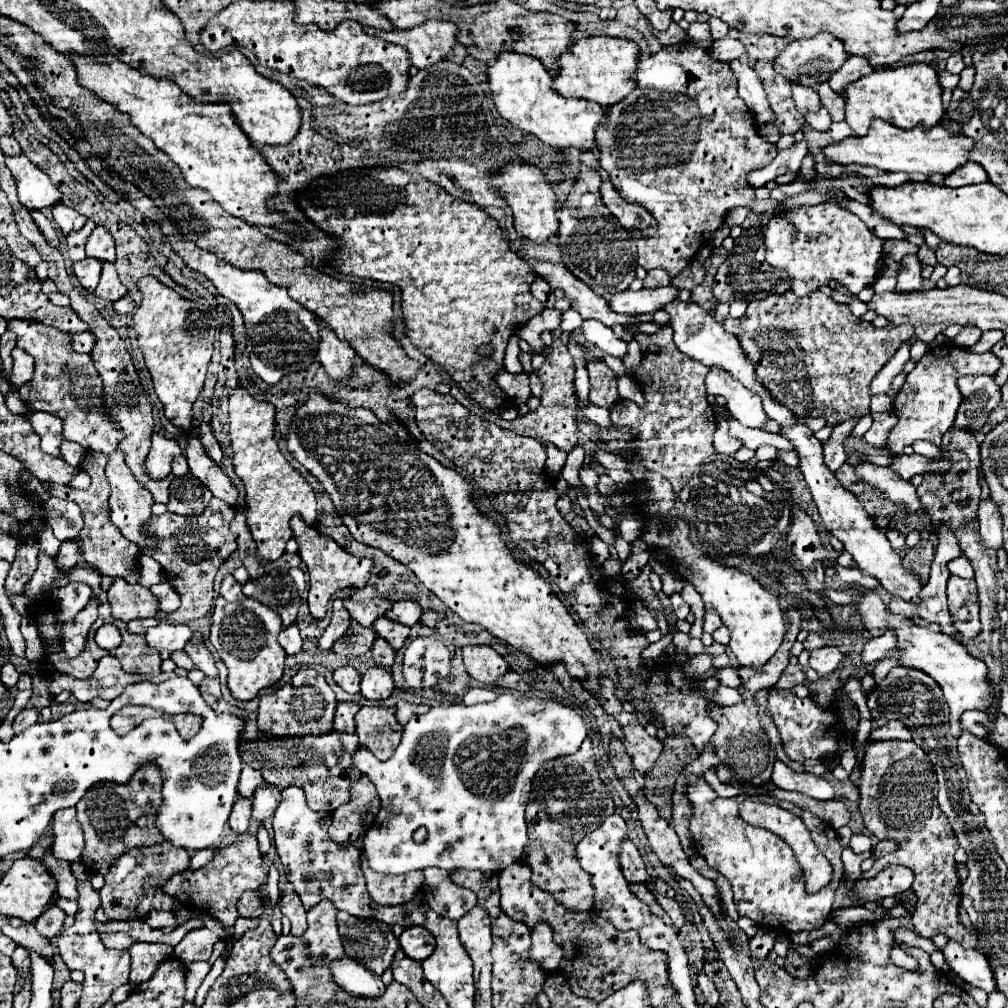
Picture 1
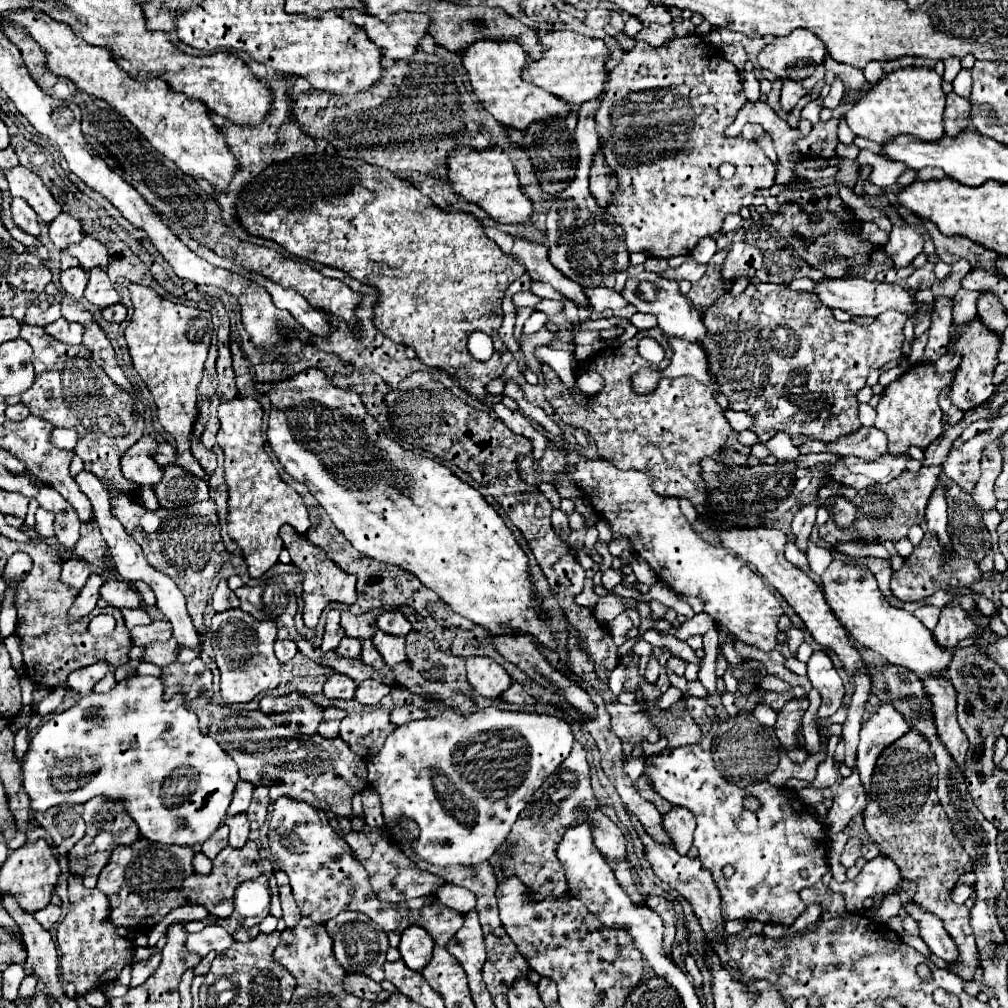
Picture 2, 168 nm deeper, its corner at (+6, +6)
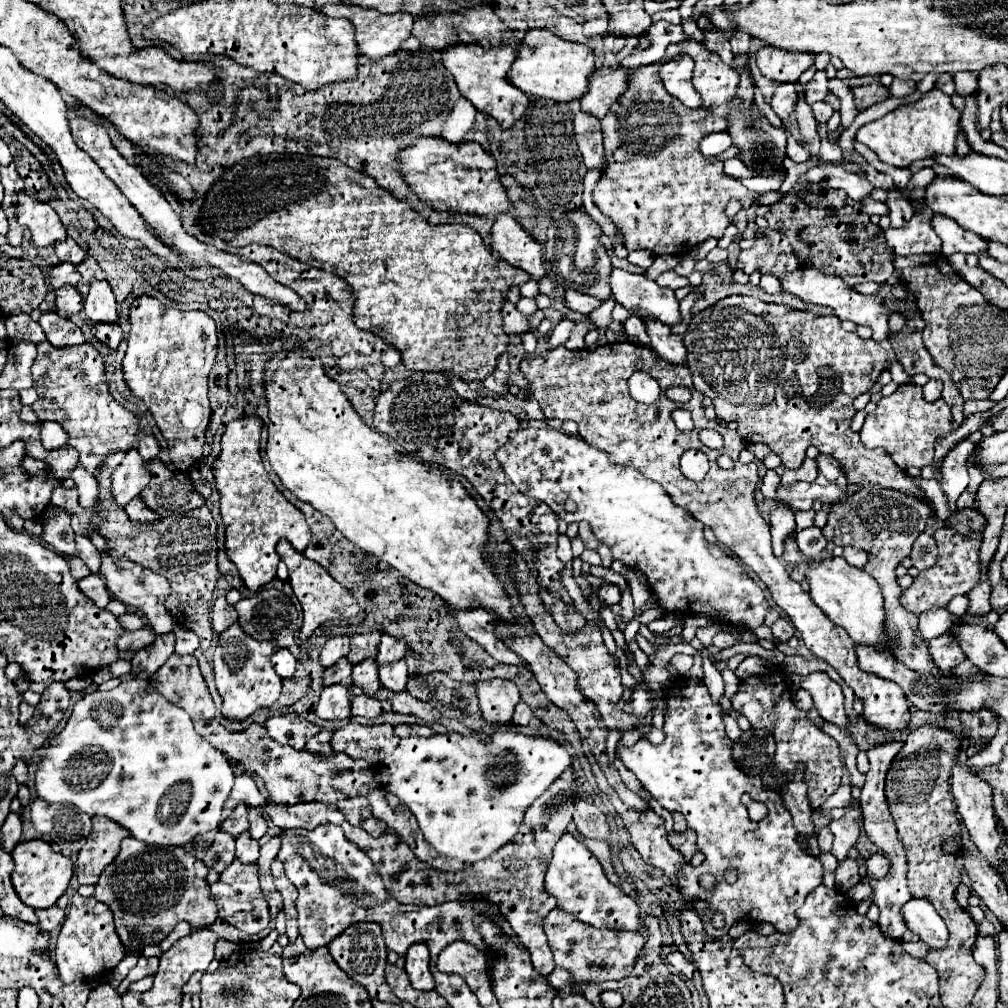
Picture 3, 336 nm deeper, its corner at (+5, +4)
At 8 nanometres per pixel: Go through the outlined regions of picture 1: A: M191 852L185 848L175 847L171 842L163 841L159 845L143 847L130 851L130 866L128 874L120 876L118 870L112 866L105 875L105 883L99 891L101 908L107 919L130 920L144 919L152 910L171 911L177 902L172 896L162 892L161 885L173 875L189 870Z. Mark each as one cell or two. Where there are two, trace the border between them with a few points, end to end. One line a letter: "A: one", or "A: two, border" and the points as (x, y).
A: one

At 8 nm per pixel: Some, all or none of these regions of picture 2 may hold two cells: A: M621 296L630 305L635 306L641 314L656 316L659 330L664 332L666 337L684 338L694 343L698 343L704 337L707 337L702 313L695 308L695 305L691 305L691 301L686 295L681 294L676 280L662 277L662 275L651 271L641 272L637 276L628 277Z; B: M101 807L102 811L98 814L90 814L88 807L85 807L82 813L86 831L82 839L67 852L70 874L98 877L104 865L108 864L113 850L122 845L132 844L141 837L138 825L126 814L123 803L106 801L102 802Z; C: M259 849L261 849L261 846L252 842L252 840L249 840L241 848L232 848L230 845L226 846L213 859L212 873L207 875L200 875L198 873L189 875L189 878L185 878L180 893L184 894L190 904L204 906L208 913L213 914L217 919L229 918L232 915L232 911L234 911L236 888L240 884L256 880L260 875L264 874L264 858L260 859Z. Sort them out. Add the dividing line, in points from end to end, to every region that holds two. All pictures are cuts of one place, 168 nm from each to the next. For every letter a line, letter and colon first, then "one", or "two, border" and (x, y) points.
A: one
B: one
C: one

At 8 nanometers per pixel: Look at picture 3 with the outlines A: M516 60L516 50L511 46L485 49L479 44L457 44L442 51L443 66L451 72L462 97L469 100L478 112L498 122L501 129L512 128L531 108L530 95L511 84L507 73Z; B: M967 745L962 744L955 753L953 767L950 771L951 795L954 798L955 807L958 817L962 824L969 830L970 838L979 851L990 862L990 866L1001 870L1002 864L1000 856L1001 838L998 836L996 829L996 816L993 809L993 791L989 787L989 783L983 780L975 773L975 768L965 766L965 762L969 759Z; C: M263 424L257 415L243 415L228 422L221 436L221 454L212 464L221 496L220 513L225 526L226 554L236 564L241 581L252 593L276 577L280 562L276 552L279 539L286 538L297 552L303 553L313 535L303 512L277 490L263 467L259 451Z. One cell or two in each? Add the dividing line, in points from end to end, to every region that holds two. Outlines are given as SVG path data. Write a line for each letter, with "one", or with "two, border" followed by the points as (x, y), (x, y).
A: one
B: one
C: one

